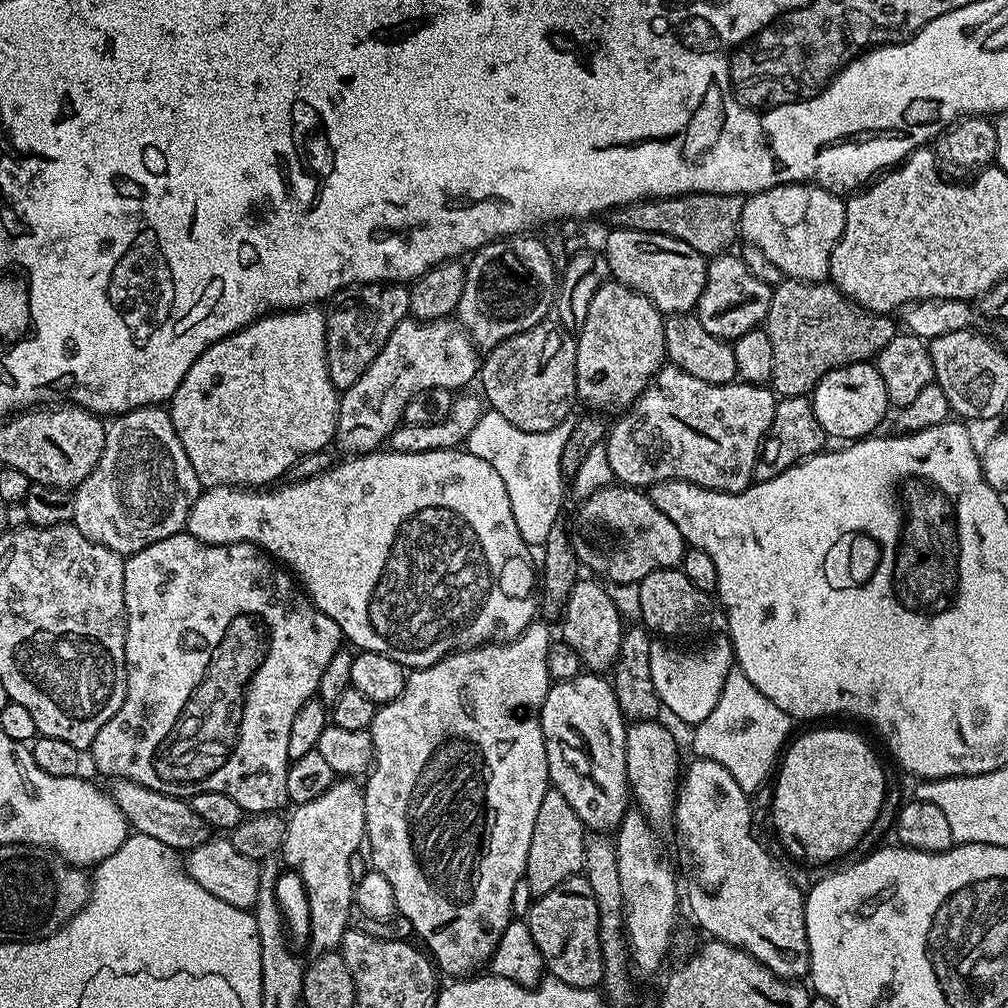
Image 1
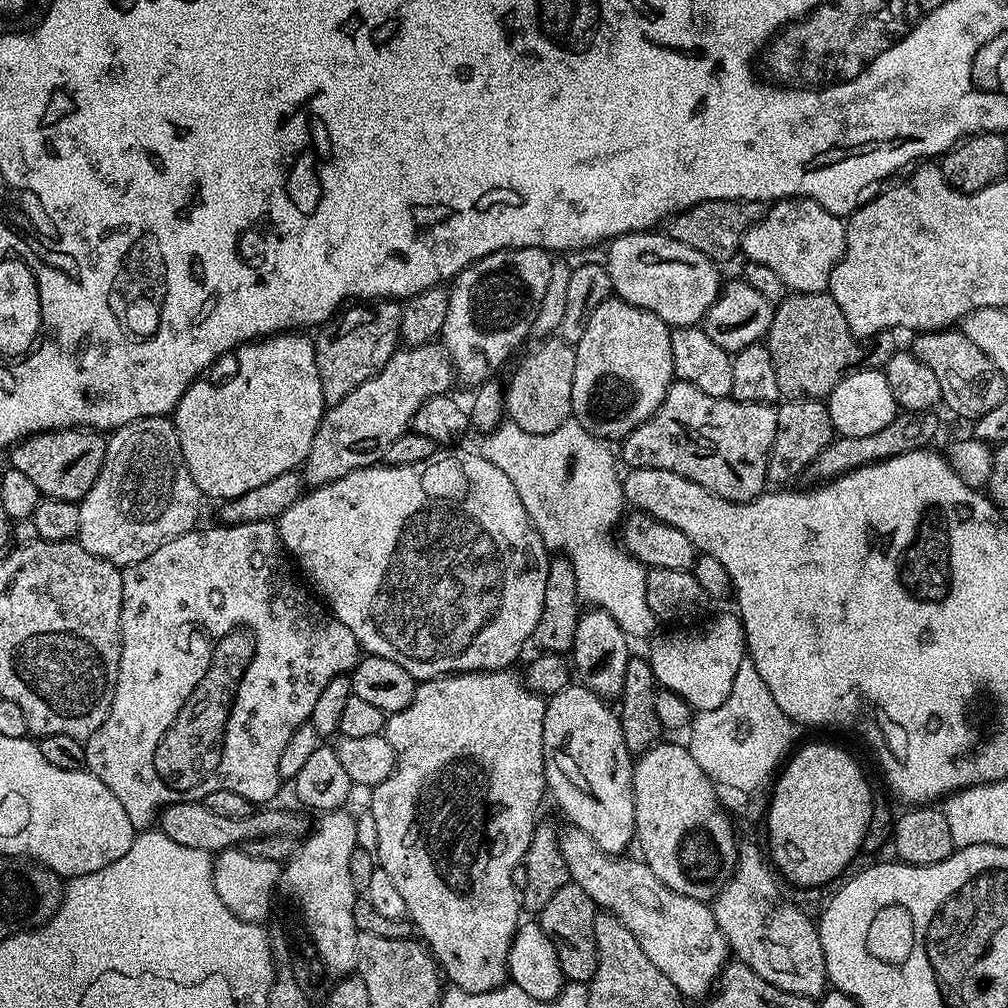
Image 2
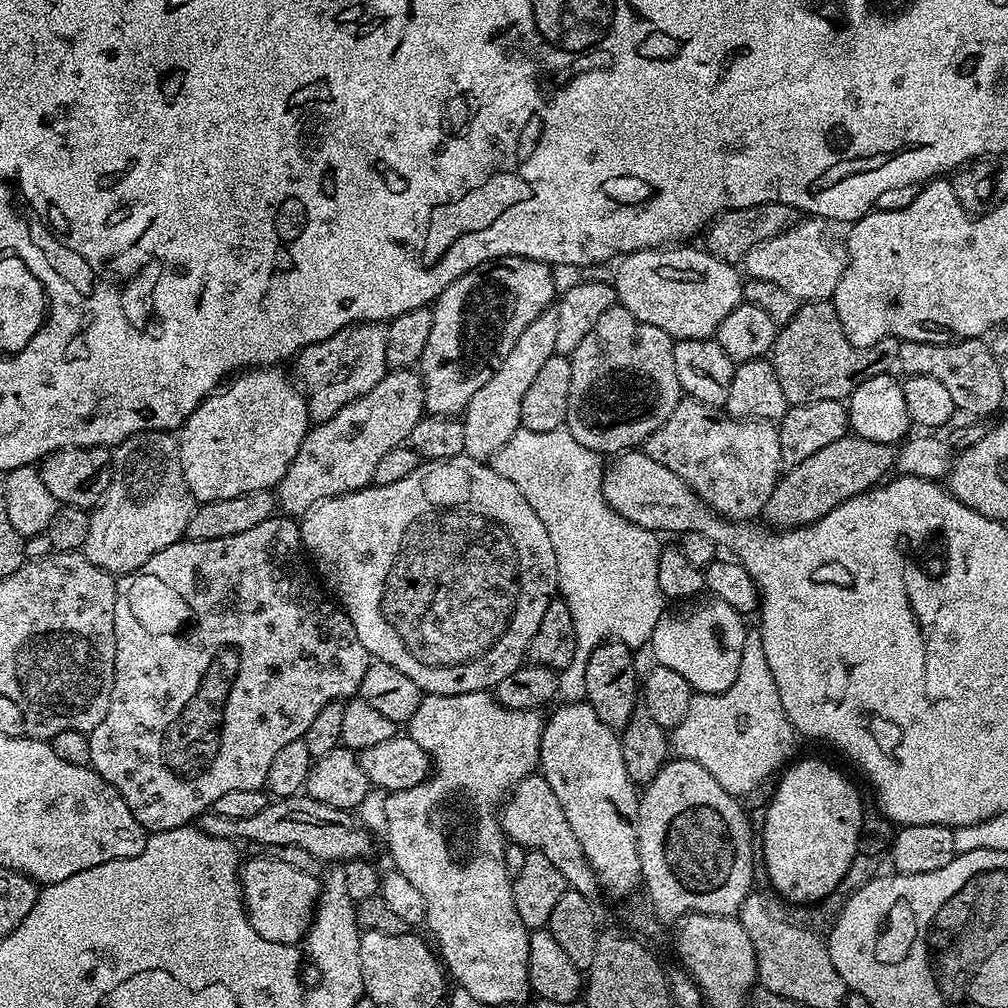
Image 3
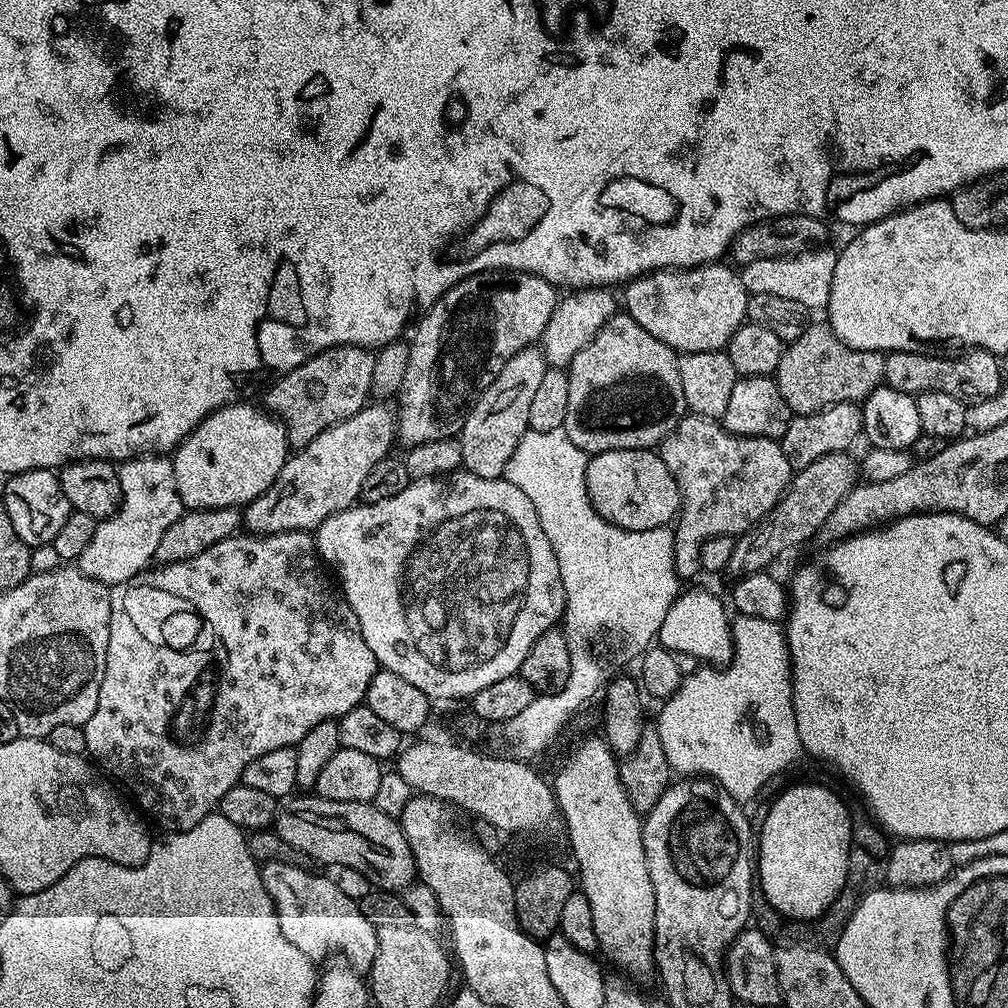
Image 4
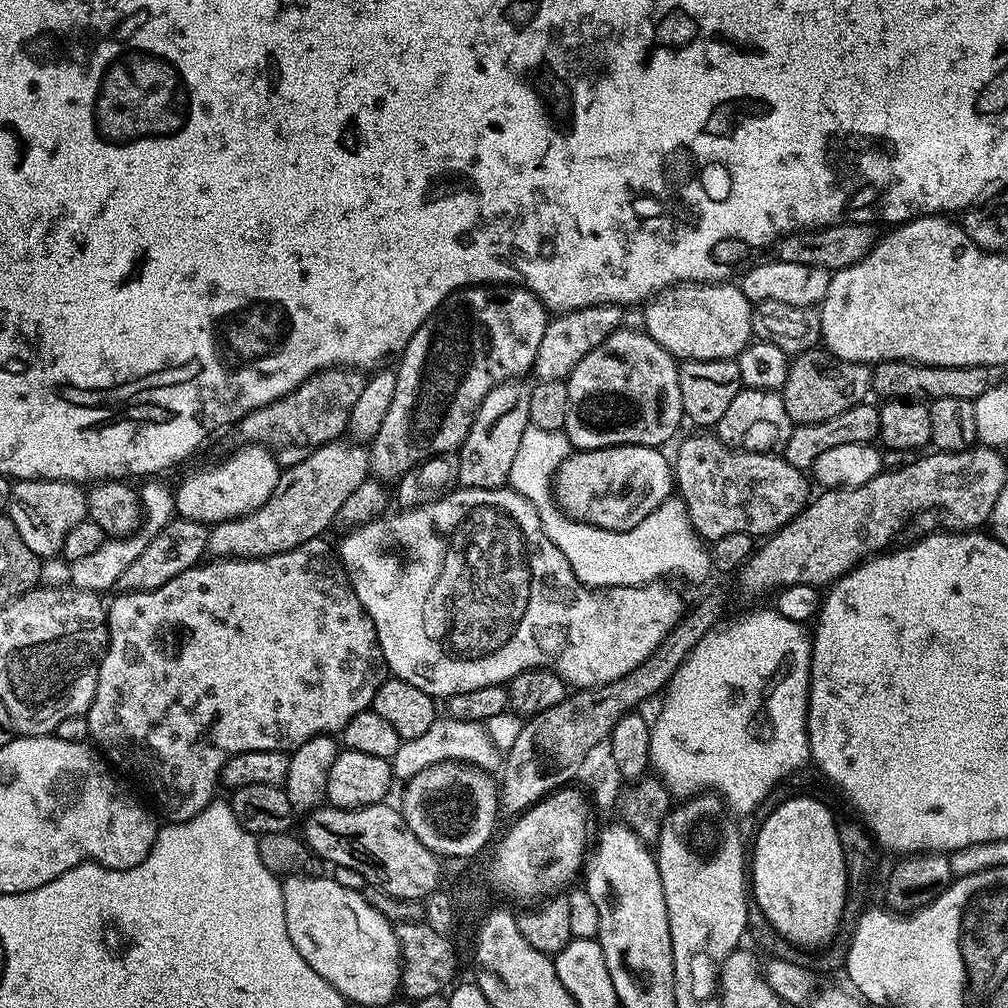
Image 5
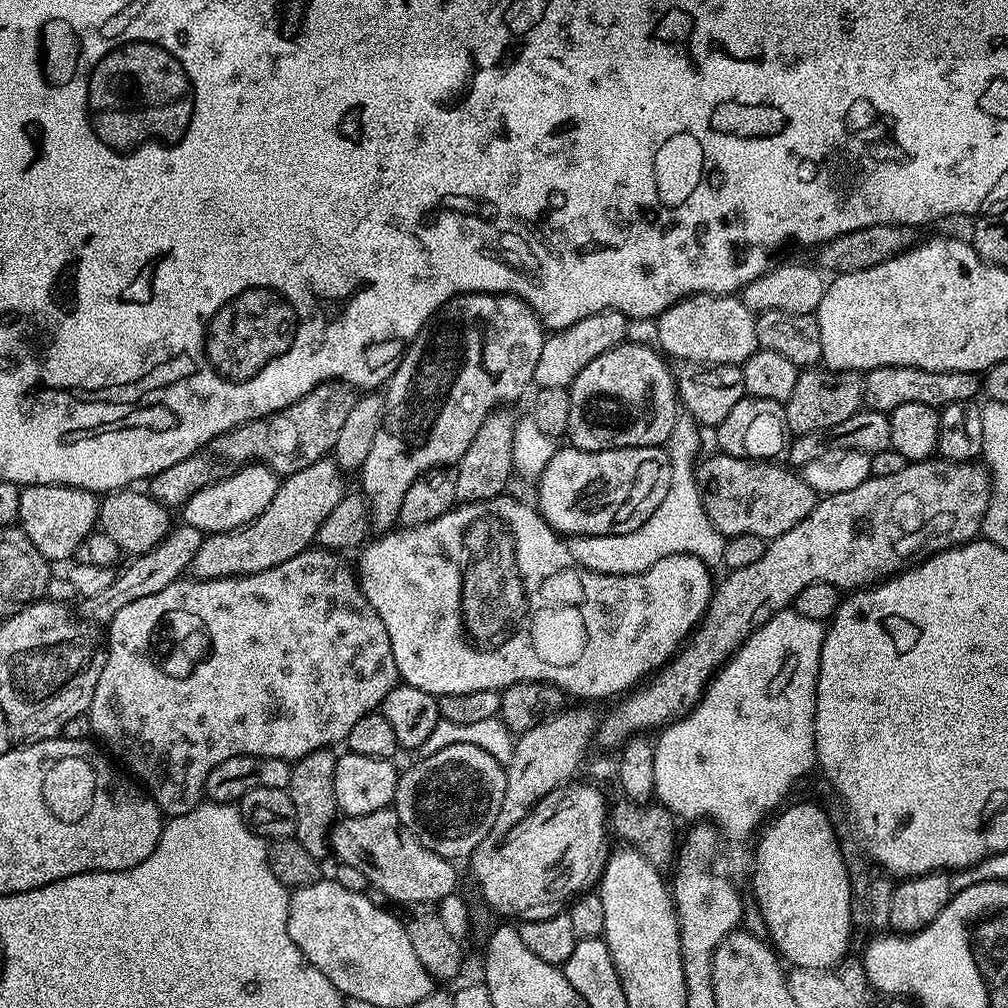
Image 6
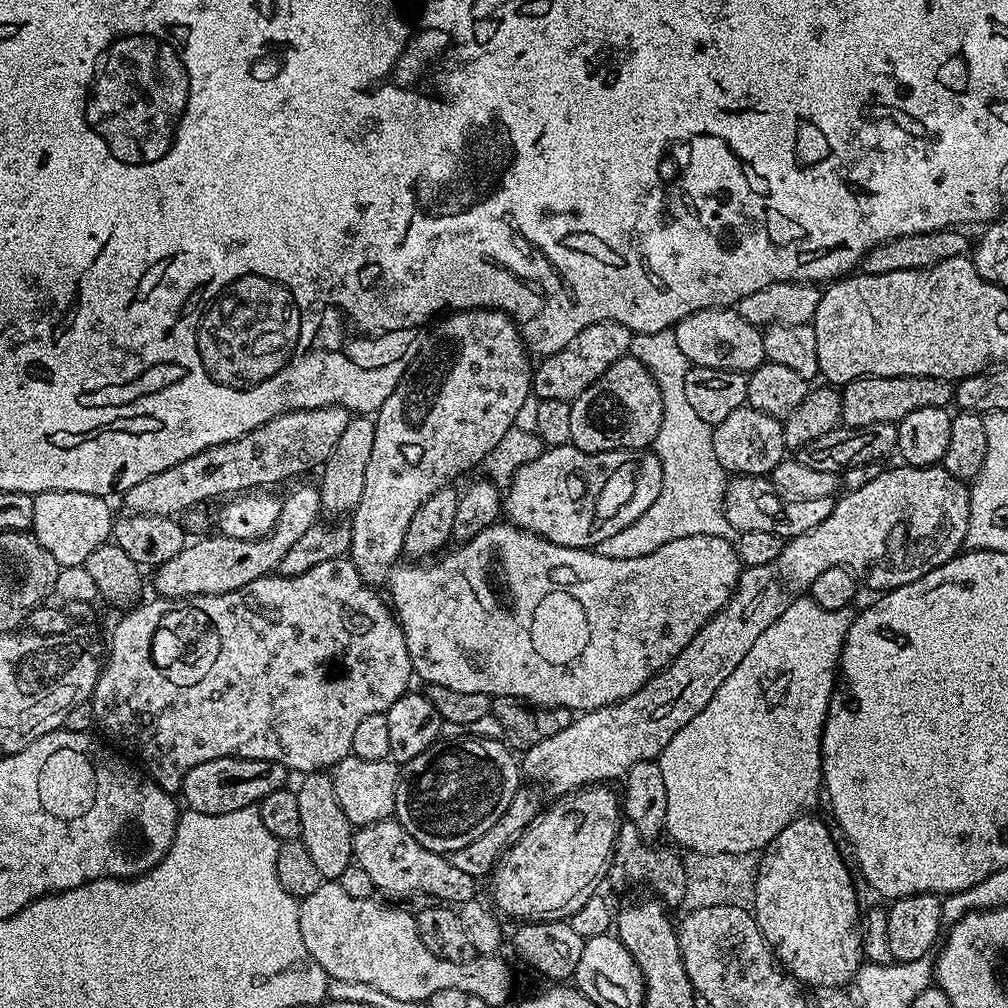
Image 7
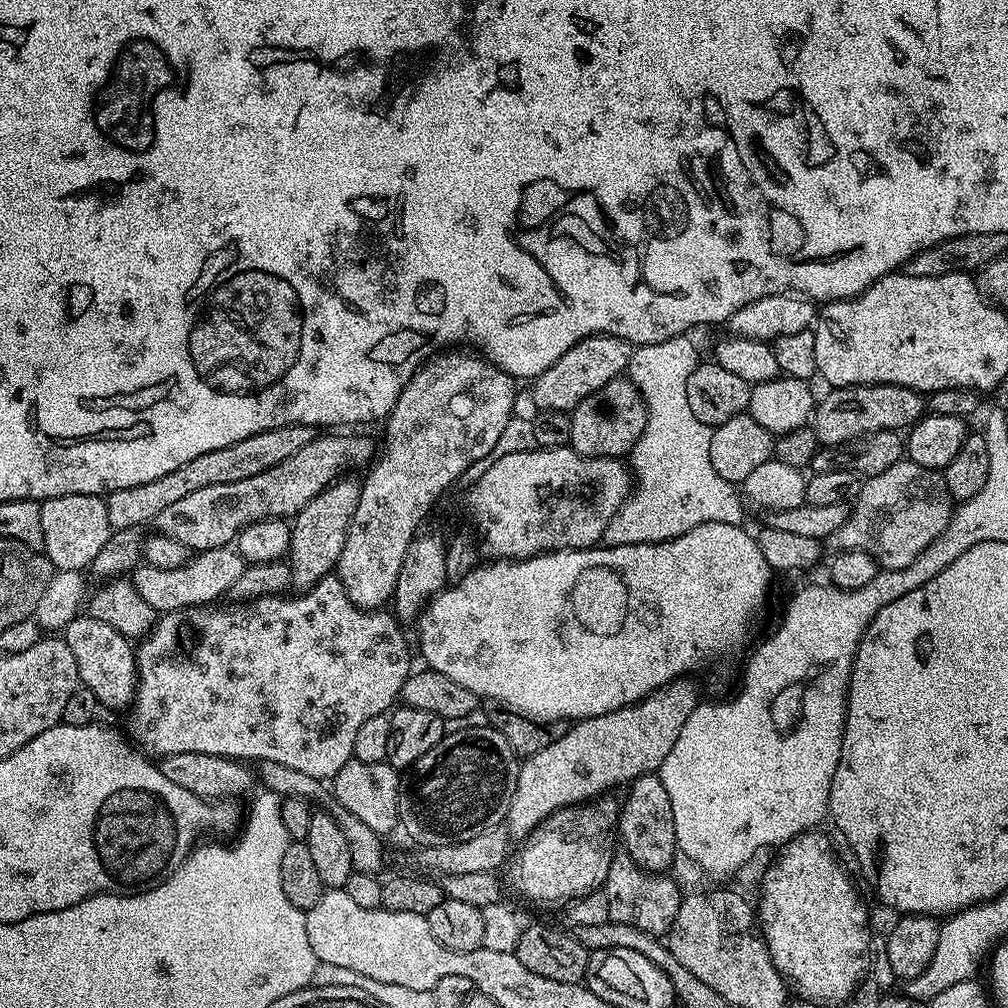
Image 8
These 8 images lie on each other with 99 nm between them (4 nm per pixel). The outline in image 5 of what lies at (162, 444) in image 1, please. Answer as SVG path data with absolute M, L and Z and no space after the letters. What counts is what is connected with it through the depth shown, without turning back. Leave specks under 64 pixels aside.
M152 478L139 485L140 507L142 509L142 519L140 527L130 536L118 536L106 538L98 550L93 550L87 558L78 558L71 561L72 582L71 587L90 590L101 594L107 593L107 588L115 589L120 583L122 573L124 573L146 546L150 546L150 538L158 534L158 530L166 527L174 519L176 510L176 497L171 487L167 488L164 484L159 484L159 479Z

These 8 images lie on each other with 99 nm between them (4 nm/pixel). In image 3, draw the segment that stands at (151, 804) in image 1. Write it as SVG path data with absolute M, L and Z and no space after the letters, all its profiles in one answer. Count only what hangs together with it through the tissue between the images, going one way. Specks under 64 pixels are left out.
M301 794L273 799L266 806L266 810L254 814L254 818L231 820L222 818L217 812L209 810L199 817L198 826L206 834L223 840L235 838L237 841L253 840L261 846L273 844L282 847L301 847L323 862L329 862L329 860L343 862L362 860L373 855L371 834L352 816L355 815L351 811L326 806L322 802L312 800L306 794Z

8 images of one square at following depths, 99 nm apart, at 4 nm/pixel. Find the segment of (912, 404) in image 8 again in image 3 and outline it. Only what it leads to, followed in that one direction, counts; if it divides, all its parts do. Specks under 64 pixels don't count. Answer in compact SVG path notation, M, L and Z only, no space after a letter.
M980 338L953 340L950 344L902 340L898 346L896 362L904 376L924 374L942 382L942 386L950 390L950 398L954 398L957 409L969 412L974 418L986 418L984 416L998 411L1006 396L1006 389L1002 386L1002 374L998 374L998 362L994 362L991 347Z

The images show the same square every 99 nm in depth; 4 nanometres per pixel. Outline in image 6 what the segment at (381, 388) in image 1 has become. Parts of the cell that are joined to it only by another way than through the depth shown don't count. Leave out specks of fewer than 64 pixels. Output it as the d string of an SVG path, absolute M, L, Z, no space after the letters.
M325 458L298 470L280 480L270 506L262 510L257 520L251 520L246 526L235 528L232 532L213 532L205 535L198 554L194 554L190 572L197 580L217 580L227 576L249 576L270 566L282 566L298 554L313 547L318 530L330 510L346 494L344 488L345 473L336 465L335 459Z

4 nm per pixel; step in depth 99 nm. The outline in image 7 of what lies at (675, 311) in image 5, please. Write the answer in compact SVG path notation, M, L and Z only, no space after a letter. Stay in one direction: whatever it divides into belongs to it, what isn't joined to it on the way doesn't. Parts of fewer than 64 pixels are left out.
M735 307L698 310L679 320L674 331L678 346L682 354L686 354L689 365L747 374L766 363L762 346L763 331L746 322L746 318L742 318Z

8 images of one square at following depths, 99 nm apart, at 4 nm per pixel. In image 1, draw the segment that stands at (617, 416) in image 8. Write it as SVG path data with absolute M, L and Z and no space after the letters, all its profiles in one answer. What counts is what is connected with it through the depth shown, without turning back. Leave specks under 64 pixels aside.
M608 279L594 294L590 302L590 311L586 322L580 327L576 336L576 395L581 401L589 404L596 414L623 414L632 407L646 390L653 376L665 367L664 350L664 316L642 294L619 284L617 280Z

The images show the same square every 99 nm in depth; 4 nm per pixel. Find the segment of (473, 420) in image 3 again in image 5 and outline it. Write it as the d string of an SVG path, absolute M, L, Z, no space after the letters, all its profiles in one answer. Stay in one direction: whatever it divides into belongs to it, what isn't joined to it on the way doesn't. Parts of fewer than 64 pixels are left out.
M524 380L504 381L483 399L467 438L460 445L459 485L470 489L496 489L509 483L514 457L529 426L531 385Z

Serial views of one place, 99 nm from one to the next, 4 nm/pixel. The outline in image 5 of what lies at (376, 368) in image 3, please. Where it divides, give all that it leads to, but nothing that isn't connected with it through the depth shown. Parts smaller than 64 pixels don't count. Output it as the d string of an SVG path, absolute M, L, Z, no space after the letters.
M351 366L324 368L282 398L246 414L239 420L238 429L247 443L268 449L281 469L289 468L348 432L350 410L354 410L362 394L365 379L363 371Z

